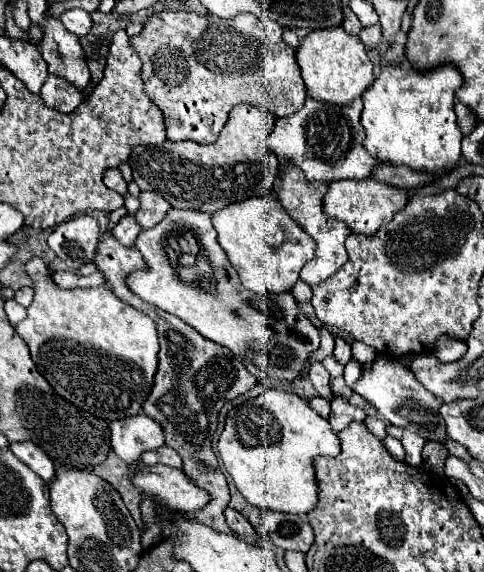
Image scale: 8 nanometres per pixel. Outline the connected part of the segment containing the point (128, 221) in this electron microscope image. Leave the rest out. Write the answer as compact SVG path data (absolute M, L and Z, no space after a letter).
M125 214L119 218L119 222L113 226L113 236L123 244L123 246L133 246L135 238L139 236L141 226L135 220L133 214Z

